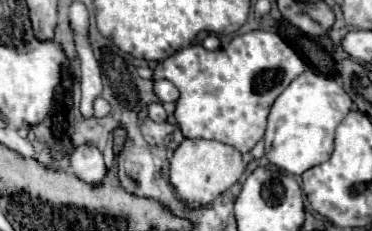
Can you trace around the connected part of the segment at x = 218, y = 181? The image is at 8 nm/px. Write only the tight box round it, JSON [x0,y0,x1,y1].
[169,140,245,208]

